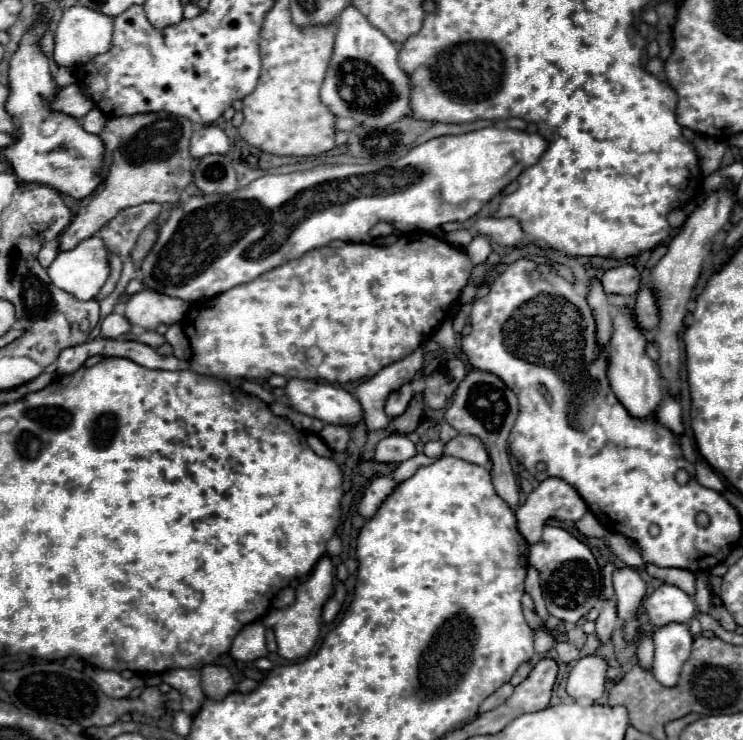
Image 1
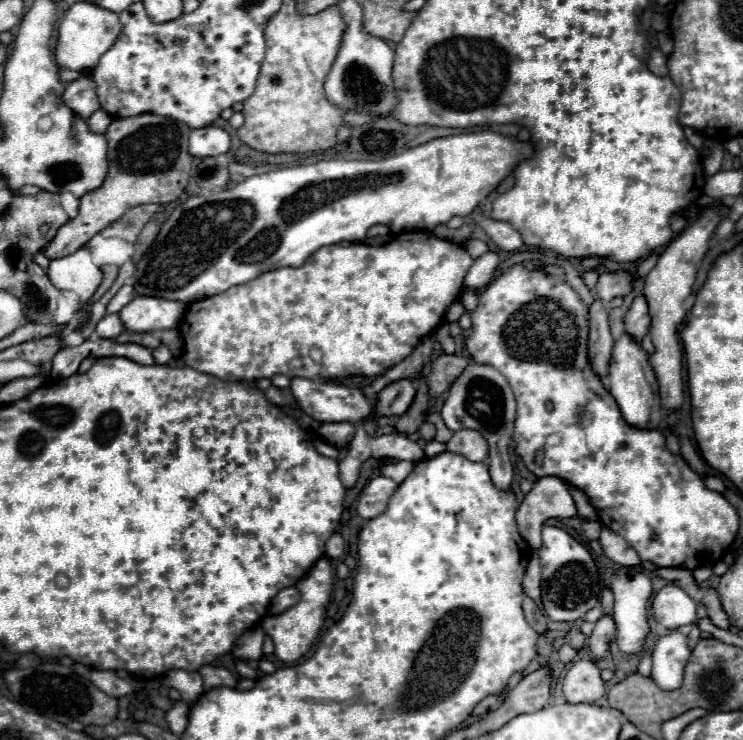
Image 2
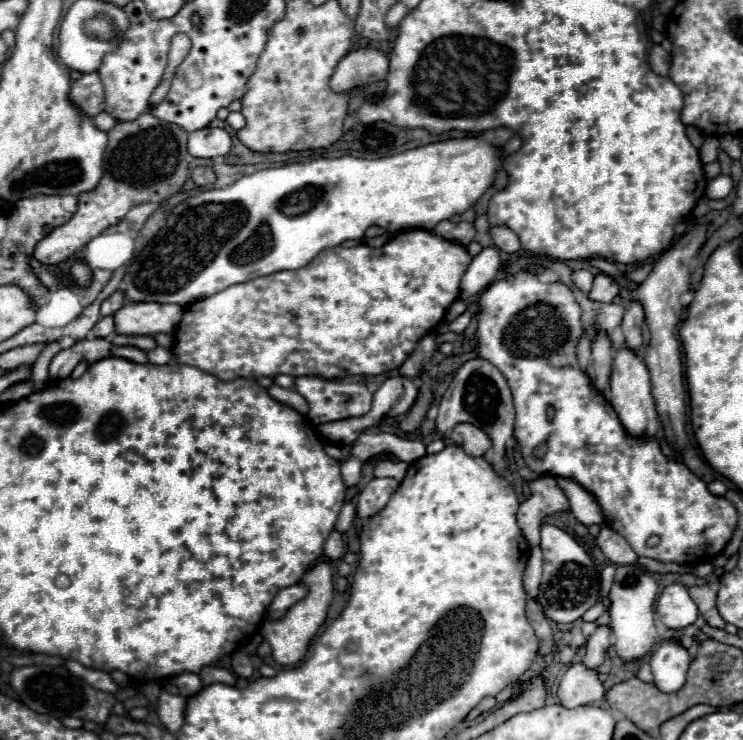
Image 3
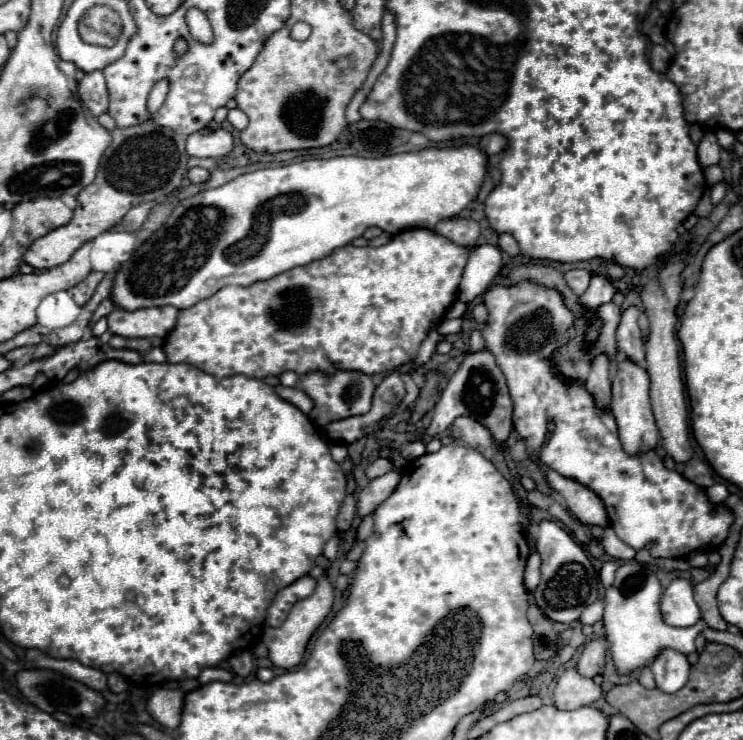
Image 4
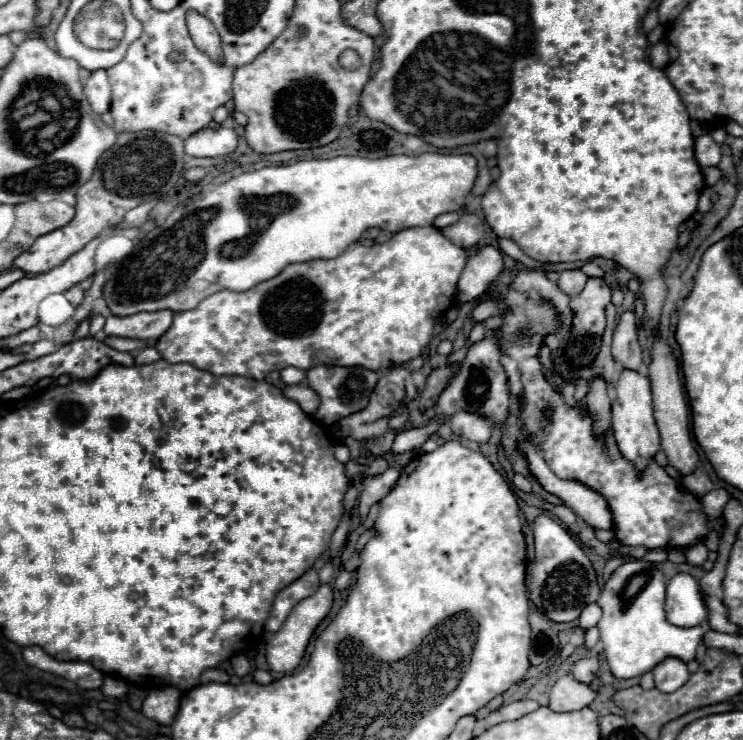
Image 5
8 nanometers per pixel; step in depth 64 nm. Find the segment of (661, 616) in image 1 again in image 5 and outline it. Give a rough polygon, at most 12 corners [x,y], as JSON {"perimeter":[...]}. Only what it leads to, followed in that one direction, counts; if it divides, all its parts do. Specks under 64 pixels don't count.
{"perimeter":[[676,574],[666,588],[674,626],[706,622],[699,582]]}

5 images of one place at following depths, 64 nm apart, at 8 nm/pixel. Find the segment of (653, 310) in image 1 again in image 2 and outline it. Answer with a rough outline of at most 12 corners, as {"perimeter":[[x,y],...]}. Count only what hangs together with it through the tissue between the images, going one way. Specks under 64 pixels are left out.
{"perimeter":[[638,294],[624,318],[624,330],[640,342],[650,330],[648,300]]}

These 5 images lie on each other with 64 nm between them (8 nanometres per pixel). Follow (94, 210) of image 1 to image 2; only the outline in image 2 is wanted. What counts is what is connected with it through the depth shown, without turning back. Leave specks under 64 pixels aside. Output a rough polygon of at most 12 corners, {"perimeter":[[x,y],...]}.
{"perimeter":[[114,118],[108,174],[44,248],[76,252],[140,204],[178,200],[190,128]]}

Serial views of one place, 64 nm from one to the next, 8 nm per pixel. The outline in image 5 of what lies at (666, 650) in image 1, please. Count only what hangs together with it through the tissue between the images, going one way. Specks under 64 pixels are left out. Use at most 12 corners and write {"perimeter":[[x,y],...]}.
{"perimeter":[[664,658],[652,668],[660,692],[676,692],[690,678],[686,662]]}

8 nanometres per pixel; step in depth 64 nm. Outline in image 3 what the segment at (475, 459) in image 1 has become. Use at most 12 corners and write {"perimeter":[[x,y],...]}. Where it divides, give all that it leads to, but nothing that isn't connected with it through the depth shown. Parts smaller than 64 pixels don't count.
{"perimeter":[[458,424],[450,440],[468,456],[484,456],[490,438],[472,424]]}

